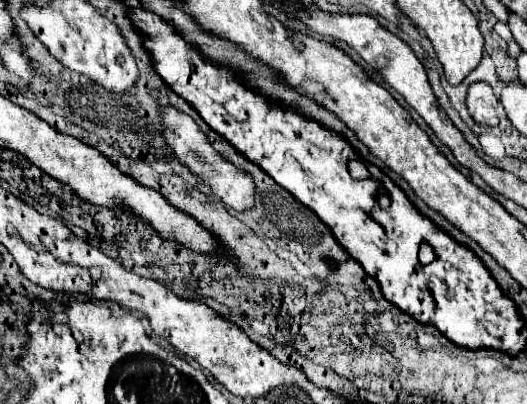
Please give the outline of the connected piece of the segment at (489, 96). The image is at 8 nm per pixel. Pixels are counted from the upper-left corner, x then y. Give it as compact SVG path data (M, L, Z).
M476 82L468 88L466 106L474 122L482 126L496 126L500 116L500 102L492 92L492 86L486 82Z

